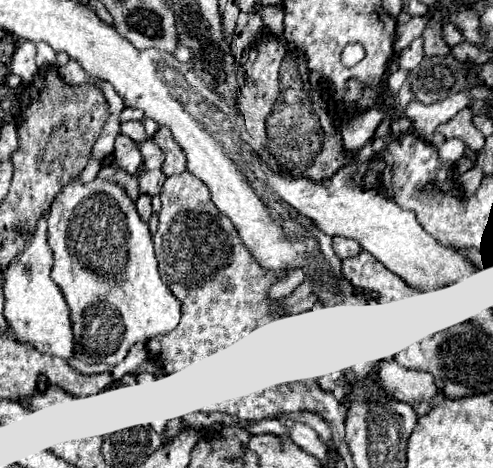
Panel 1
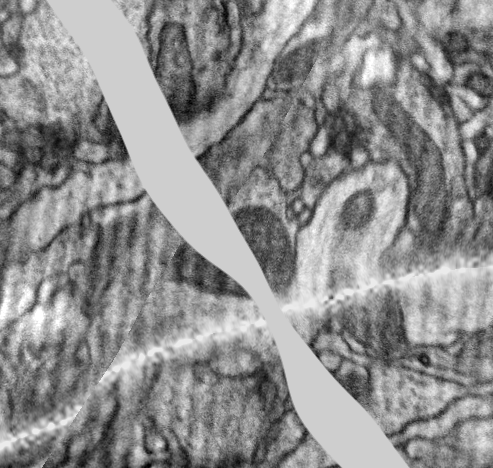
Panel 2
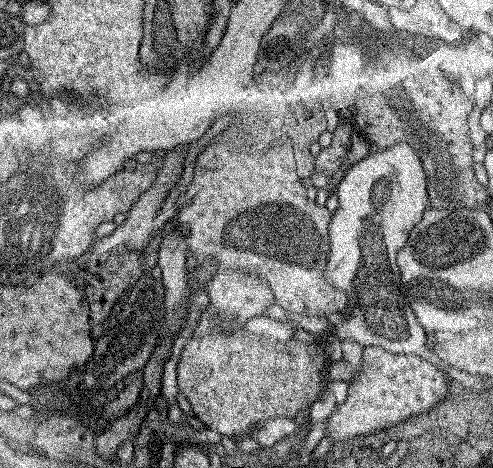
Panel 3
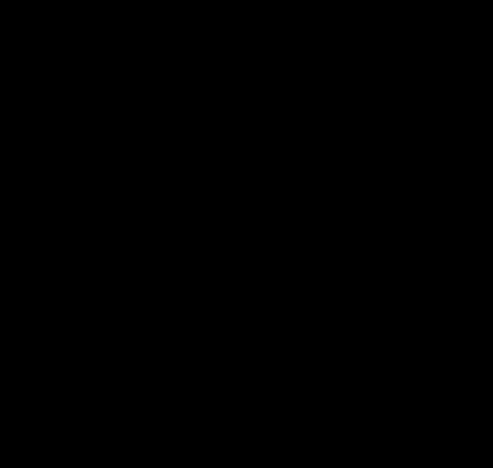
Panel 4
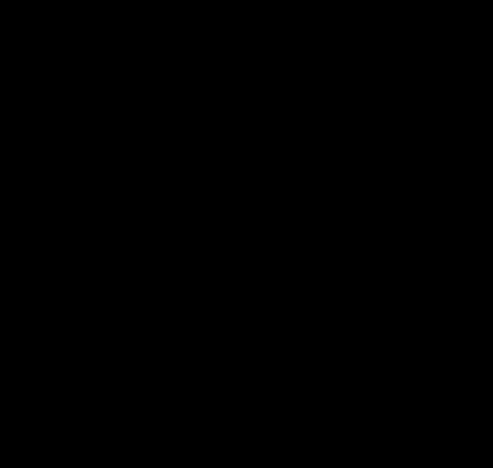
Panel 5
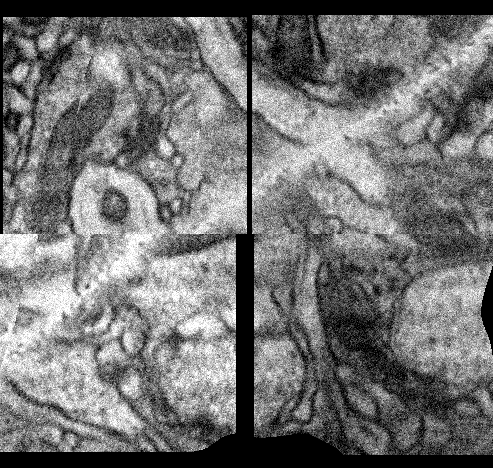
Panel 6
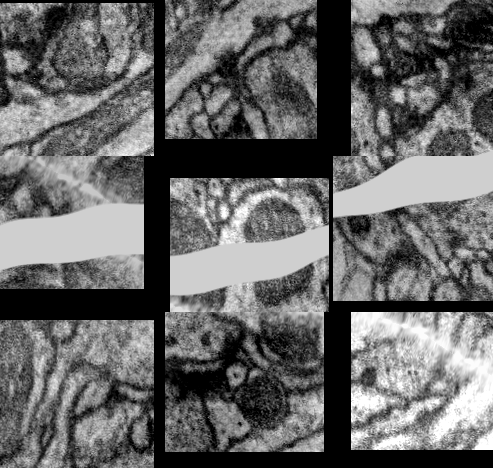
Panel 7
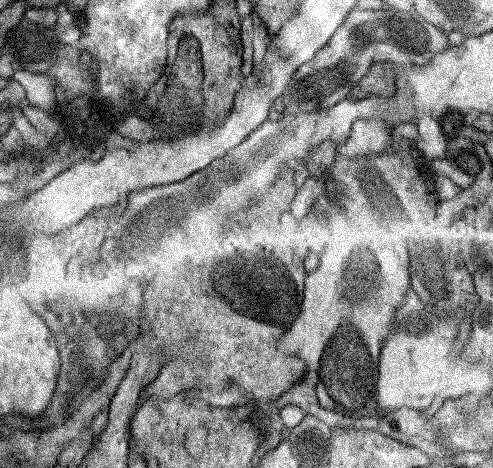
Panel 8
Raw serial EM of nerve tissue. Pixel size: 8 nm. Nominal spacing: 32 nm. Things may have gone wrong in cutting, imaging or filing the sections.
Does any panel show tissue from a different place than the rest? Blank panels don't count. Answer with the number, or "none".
none

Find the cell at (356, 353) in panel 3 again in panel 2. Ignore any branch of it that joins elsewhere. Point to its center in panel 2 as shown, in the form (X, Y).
(354, 381)

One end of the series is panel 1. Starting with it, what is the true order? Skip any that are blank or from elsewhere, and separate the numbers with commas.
1, 7, 8, 2, 6, 3

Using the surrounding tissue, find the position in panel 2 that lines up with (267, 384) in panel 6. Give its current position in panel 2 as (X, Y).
(190, 413)

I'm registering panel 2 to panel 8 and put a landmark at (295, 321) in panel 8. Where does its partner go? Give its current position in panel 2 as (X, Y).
(288, 281)

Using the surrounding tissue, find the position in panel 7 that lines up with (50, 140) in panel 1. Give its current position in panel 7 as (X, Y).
(307, 110)

